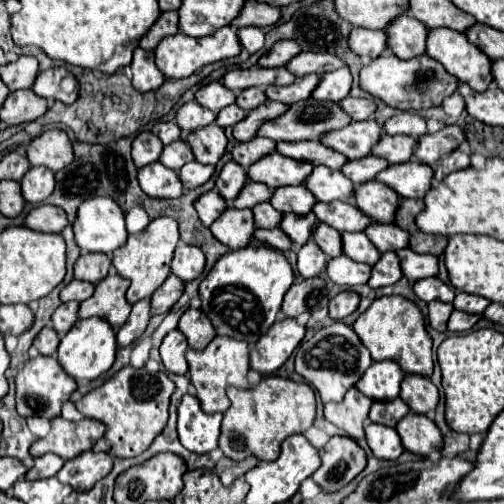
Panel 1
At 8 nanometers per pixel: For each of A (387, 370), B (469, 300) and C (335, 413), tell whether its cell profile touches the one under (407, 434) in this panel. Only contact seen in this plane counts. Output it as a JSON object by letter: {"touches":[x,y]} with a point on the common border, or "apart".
{"A":"apart","B":"apart","C":"apart"}

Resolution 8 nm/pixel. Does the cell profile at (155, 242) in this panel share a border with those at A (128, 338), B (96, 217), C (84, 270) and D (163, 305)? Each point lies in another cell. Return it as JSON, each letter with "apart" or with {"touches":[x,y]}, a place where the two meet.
{"A":{"touches":[141,299]},"B":{"touches":[121,245]},"C":{"touches":[110,263]},"D":{"touches":[159,285]}}

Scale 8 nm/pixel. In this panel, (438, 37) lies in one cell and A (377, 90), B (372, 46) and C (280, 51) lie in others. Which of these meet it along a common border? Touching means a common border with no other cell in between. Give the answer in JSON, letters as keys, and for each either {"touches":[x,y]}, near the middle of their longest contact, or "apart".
{"A":{"touches":[443,66]},"B":"apart","C":"apart"}

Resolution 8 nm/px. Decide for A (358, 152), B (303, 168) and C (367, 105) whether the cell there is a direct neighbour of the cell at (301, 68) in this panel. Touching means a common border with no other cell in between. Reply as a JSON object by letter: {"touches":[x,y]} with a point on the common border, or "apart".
{"A":"apart","B":"apart","C":"apart"}

